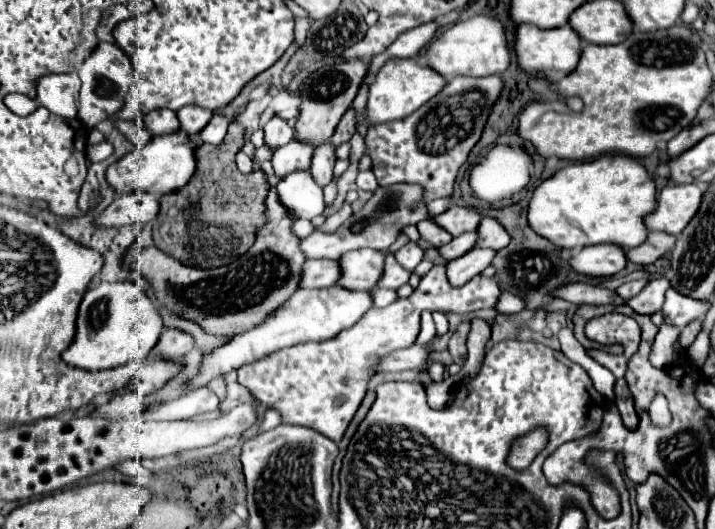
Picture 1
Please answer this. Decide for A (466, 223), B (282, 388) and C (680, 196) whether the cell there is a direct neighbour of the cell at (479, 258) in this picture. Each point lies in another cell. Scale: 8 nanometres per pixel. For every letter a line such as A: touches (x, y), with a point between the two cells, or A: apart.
A: apart
B: touches (457, 286)
C: apart

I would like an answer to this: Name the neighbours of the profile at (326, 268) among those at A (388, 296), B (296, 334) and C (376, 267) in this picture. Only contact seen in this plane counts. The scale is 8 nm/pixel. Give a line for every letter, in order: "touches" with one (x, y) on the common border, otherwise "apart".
A: apart
B: touches (316, 288)
C: touches (339, 272)

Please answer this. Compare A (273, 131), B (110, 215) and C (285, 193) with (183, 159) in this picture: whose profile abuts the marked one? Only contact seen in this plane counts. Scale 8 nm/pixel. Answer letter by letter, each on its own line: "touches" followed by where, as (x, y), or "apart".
A: apart
B: touches (139, 190)
C: apart

